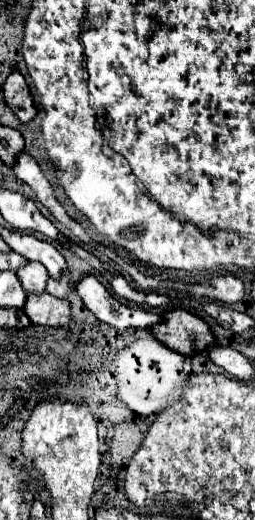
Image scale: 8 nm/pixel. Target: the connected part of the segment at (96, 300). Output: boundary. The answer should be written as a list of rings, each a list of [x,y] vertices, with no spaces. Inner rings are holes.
[[[84,275],[76,283],[76,293],[84,301],[84,305],[96,315],[98,321],[108,323],[120,331],[128,327],[148,329],[162,319],[156,313],[120,303],[112,293],[106,291],[106,287],[94,275]]]

